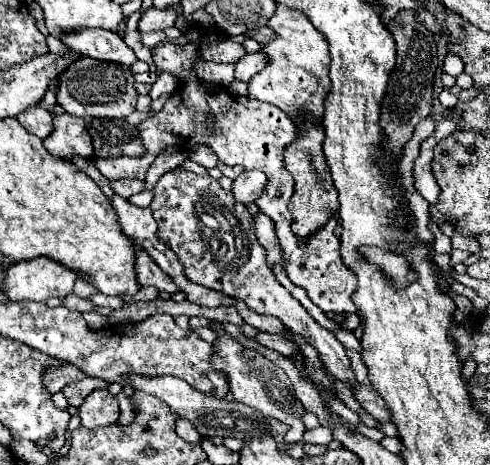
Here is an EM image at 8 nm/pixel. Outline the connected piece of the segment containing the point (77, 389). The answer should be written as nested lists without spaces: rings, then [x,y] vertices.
[[[84,377],[82,381],[68,383],[68,385],[62,389],[62,393],[64,393],[68,405],[72,405],[72,407],[80,407],[82,401],[84,401],[92,391],[96,391],[96,389],[106,389],[106,387],[108,387],[108,383],[102,381],[102,379]]]

